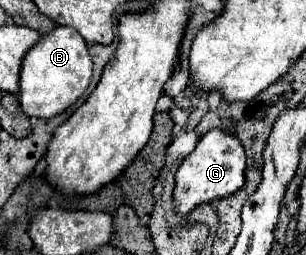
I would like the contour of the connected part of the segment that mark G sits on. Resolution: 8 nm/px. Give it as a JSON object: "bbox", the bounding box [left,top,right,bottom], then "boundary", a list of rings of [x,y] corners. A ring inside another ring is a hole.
{"bbox":[172,129,246,219],"boundary":[[[218,129],[208,131],[198,141],[196,149],[182,161],[176,173],[176,187],[172,193],[174,215],[178,219],[184,219],[204,203],[212,203],[216,199],[234,195],[244,185],[244,169],[246,169],[246,157],[240,141],[234,135],[228,135]]]}

